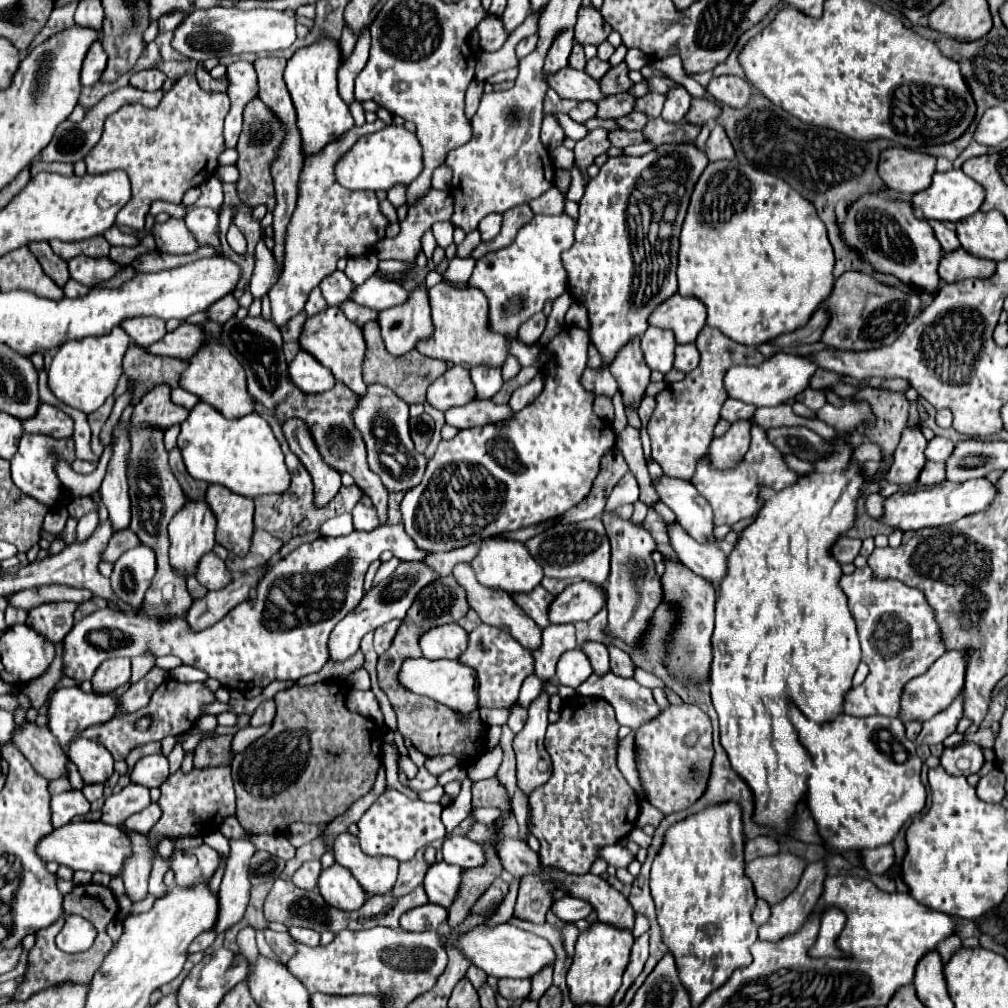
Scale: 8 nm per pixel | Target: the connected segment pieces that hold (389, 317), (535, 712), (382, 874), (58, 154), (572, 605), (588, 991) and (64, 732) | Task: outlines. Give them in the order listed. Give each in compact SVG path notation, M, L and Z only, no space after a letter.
M421 284L411 290L411 298L403 306L381 312L381 334L387 350L401 356L415 348L417 340L431 336L433 322L429 312L427 288Z
M541 692L527 708L529 718L523 730L513 740L517 754L517 784L529 796L537 786L545 784L551 776L551 758L543 746L549 712L549 692Z
M349 832L337 836L333 856L337 864L351 870L351 874L357 878L365 892L387 894L397 880L399 862L395 862L395 858L375 858L363 854L357 836Z
M133 86L119 88L119 90L111 92L111 94L107 94L95 108L91 108L91 110L85 114L85 118L83 118L81 124L73 124L73 122L69 122L69 120L65 120L63 124L59 124L57 130L55 130L53 140L43 148L41 158L43 158L45 162L69 162L69 164L75 164L77 160L85 158L85 156L89 154L89 150L99 142L101 132L103 132L103 122L105 122L105 118L107 118L109 114L113 114L115 110L119 110L123 104L131 104L131 102L143 104L143 106L147 106L147 108L155 108L155 106L161 102L161 98L163 98L163 90L143 92L143 90L137 90L137 88L133 88Z
M577 582L567 586L561 594L553 598L547 616L551 618L551 624L589 620L603 608L603 604L605 604L603 588L589 582Z
M595 922L589 930L583 930L575 944L573 964L567 972L567 984L571 990L571 998L575 1004L603 1004L609 1006L613 994L621 986L623 970L627 968L631 946L635 938L631 930L619 930L615 926L607 926L605 922Z
M59 688L55 690L49 706L49 728L61 742L61 748L69 746L85 728L107 724L115 716L115 698L113 696L97 696L97 694L85 694L81 688Z

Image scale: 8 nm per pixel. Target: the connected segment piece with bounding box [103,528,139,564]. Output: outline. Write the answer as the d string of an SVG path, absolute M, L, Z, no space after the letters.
M127 528L125 532L115 532L111 536L111 542L107 544L107 550L103 552L103 562L115 562L125 550L133 548L139 544L139 538L135 538L135 534Z

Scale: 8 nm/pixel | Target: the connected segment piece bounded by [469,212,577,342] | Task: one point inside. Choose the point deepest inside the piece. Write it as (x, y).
(518, 280)

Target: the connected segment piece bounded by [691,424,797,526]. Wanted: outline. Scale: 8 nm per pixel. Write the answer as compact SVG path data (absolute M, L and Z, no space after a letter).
M753 424L751 446L749 446L749 452L745 454L743 462L739 462L739 466L735 466L731 470L713 468L709 456L705 454L697 460L691 484L699 490L699 494L703 494L703 498L707 498L707 502L711 502L715 526L719 526L719 524L731 526L741 518L751 518L759 510L759 498L757 498L759 484L771 486L773 490L783 490L783 488L791 486L795 480L797 480L797 474L785 466L781 452L773 444L769 444L769 440L765 438L765 430L759 428L757 424Z

